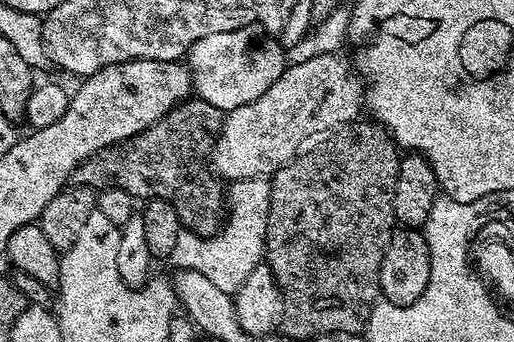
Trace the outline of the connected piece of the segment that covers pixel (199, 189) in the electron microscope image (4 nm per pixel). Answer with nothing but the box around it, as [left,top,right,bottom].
[73,97,224,237]

